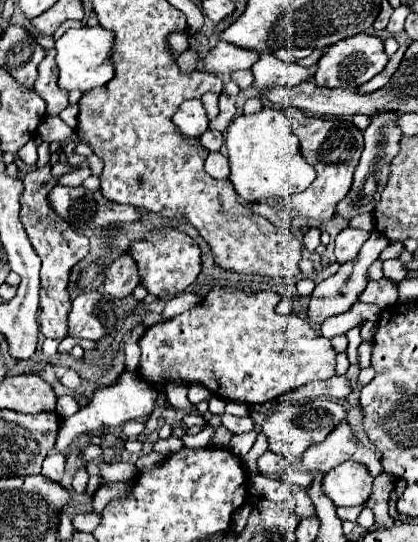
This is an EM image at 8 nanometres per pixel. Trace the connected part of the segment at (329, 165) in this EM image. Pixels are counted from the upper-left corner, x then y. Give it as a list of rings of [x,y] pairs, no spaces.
[[[294,107],[282,109],[282,111],[286,113],[290,125],[294,125],[294,133],[300,139],[302,157],[316,169],[318,177],[312,181],[312,185],[306,191],[296,193],[294,197],[288,197],[288,199],[280,199],[280,203],[284,207],[292,209],[296,215],[300,215],[304,221],[308,221],[308,225],[320,225],[322,221],[332,219],[332,215],[336,211],[336,207],[324,207],[324,203],[334,199],[334,205],[338,205],[338,201],[342,201],[346,197],[346,193],[350,191],[352,173],[360,161],[360,153],[362,153],[362,145],[364,145],[362,131],[346,121],[330,121],[330,119],[324,121],[324,119],[308,117]]]

